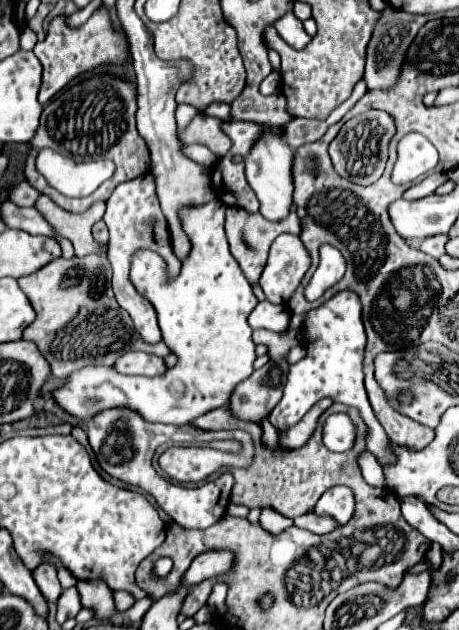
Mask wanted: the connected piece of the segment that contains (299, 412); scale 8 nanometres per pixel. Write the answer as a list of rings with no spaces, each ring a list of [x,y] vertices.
[[[342,290],[324,302],[320,308],[308,312],[306,320],[306,358],[292,364],[288,372],[288,382],[284,386],[284,396],[270,412],[270,422],[276,426],[278,432],[296,424],[318,400],[332,398],[334,402],[348,404],[358,408],[360,418],[368,426],[366,448],[378,458],[380,464],[392,462],[394,456],[388,448],[388,436],[380,422],[376,420],[372,406],[368,404],[368,396],[364,390],[364,348],[366,348],[366,332],[362,324],[362,302],[356,298],[356,292]]]

